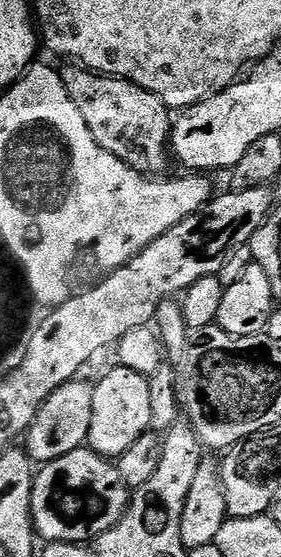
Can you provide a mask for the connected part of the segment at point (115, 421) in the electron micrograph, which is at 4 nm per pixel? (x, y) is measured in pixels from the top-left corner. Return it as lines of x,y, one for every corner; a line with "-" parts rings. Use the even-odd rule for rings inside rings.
114,366
111,372
102,376
99,384
93,385
92,420
88,430
88,447
97,456
117,458
136,442
136,438
147,435
151,431
152,397
148,395
150,381
143,373

